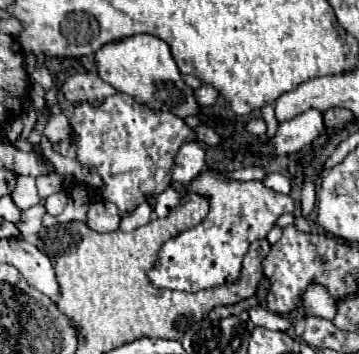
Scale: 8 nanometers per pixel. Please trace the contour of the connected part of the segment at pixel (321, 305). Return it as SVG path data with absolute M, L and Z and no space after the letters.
M321 283L307 285L307 291L303 293L303 307L307 315L315 315L323 319L333 319L337 313L335 299L331 299L327 287L323 287Z

